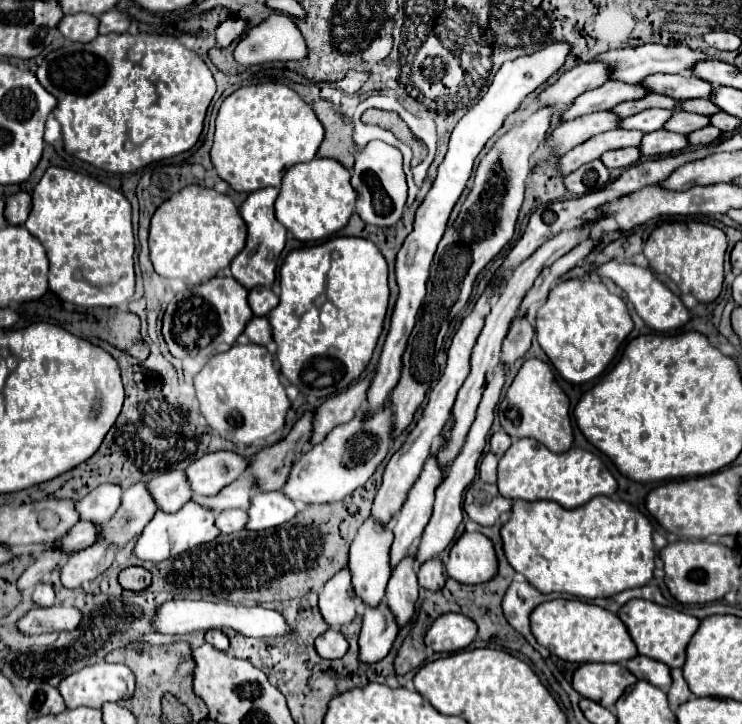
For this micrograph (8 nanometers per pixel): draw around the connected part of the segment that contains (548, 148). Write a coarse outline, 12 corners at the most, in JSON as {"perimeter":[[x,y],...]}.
{"perimeter":[[598,111],[562,123],[536,163],[564,155],[598,133],[618,129],[622,117]]}

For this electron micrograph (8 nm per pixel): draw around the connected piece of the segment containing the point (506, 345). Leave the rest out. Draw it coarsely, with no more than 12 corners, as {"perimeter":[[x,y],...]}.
{"perimeter":[[516,315],[502,343],[500,361],[508,369],[530,349],[534,327]]}

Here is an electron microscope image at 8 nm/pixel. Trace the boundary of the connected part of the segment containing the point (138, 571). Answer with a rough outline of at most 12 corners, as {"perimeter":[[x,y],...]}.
{"perimeter":[[128,567],[118,577],[128,591],[142,591],[152,575],[144,567]]}

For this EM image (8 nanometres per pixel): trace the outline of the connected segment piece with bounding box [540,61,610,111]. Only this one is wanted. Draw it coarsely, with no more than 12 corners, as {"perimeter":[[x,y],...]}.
{"perimeter":[[580,63],[540,95],[562,111],[578,95],[604,85],[610,67]]}

